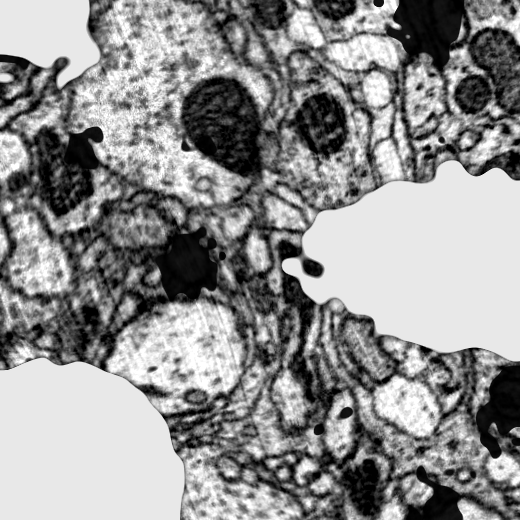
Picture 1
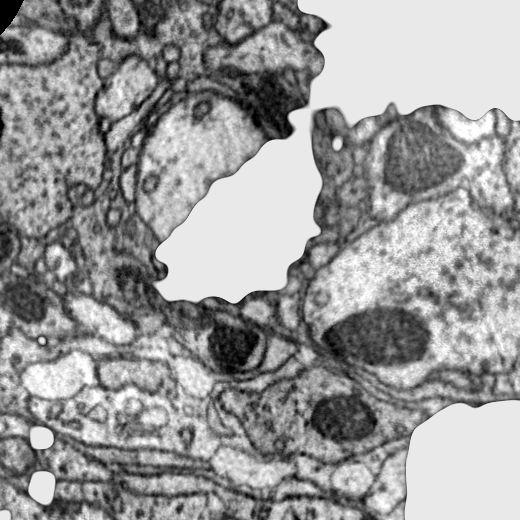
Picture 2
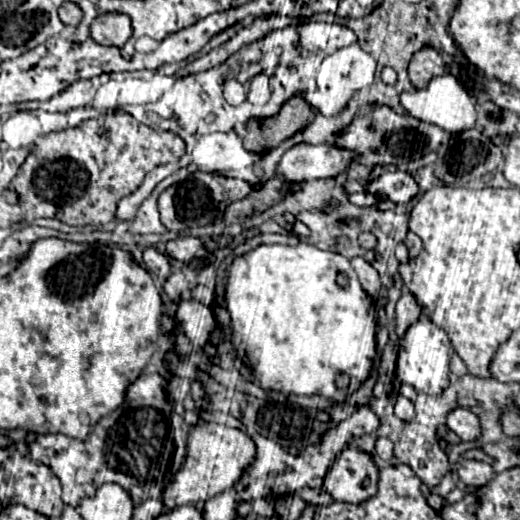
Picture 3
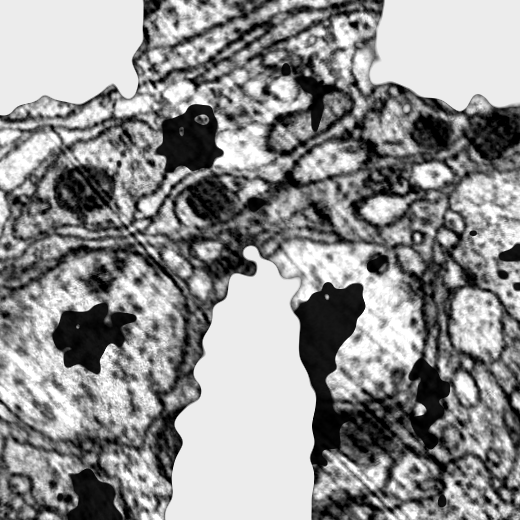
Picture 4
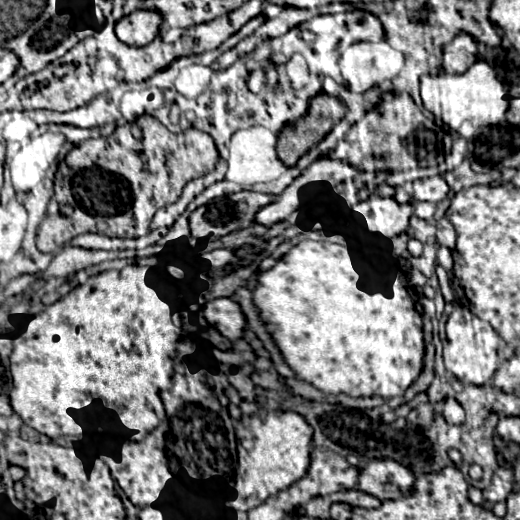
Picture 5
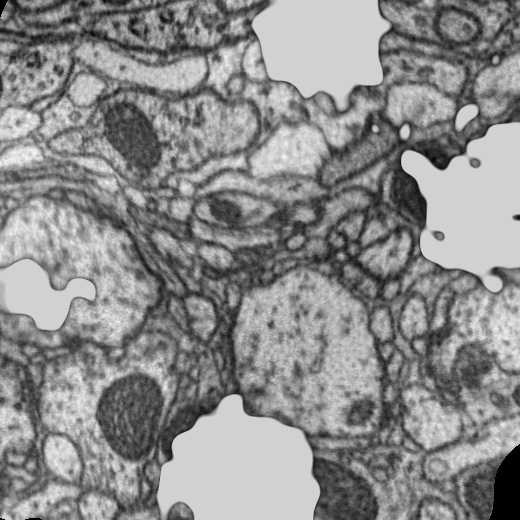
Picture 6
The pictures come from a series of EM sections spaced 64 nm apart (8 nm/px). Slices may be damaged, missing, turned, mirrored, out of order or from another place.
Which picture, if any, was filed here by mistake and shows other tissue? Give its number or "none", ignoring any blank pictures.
none

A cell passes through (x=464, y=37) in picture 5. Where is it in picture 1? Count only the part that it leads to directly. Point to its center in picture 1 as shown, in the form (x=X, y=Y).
(x=419, y=491)

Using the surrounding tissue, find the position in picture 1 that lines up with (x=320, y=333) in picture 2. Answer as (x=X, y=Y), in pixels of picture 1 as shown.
(x=240, y=173)

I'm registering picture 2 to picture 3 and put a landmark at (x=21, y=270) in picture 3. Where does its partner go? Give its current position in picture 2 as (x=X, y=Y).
(x=429, y=365)

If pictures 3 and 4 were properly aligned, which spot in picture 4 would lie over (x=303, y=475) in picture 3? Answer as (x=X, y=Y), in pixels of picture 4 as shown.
(x=369, y=479)

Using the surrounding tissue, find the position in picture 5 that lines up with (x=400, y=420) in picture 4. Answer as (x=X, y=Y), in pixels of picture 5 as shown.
(x=388, y=422)

